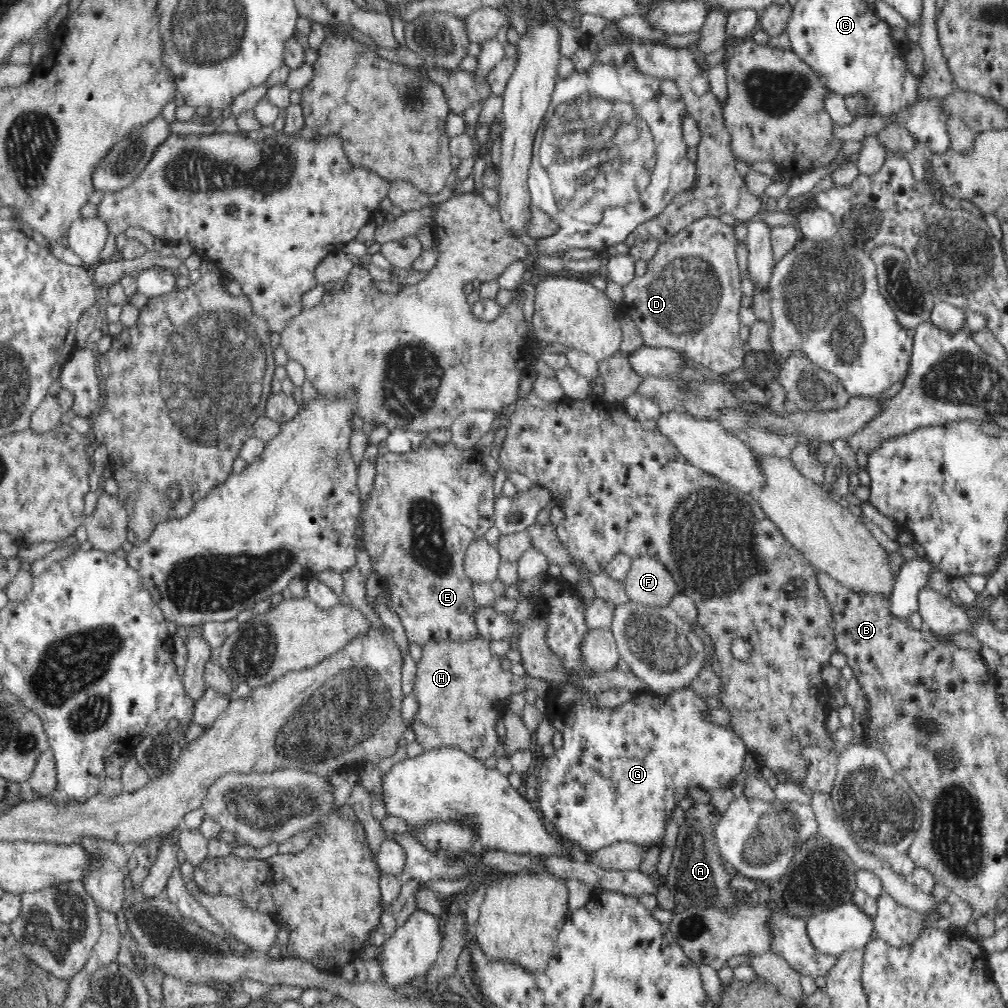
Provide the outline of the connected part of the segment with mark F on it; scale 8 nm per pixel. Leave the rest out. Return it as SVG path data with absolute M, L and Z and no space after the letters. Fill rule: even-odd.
M656 557L632 559L623 584L630 601L649 605L655 610L669 608L672 598L679 594L673 576Z

